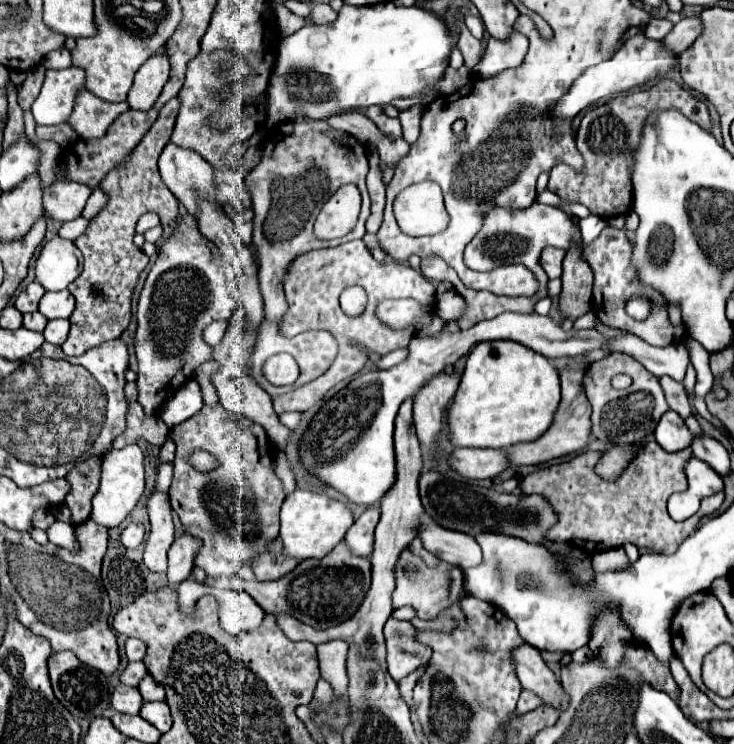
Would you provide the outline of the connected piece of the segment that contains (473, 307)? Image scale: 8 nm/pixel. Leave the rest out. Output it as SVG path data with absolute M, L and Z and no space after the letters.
M460 294L466 302L466 308L462 316L456 320L460 328L468 330L480 320L496 318L502 312L518 312L518 314L532 314L536 300L532 298L508 298L508 296L472 296L472 294Z

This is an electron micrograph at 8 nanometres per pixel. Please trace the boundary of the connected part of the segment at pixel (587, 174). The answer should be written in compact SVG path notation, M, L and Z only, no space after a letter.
M660 80L650 90L636 90L628 96L610 100L604 106L588 110L576 134L576 146L584 156L584 170L572 170L568 164L558 164L550 170L548 188L560 198L584 204L592 214L614 218L632 208L632 154L640 146L640 136L648 114L656 110L678 110L704 130L710 130L710 114L706 104L694 98L674 80Z

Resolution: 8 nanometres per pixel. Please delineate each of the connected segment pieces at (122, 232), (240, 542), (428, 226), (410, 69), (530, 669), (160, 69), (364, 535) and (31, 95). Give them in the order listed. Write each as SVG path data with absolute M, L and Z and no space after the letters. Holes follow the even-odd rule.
M178 96L160 110L158 120L136 146L136 150L128 156L128 162L114 168L102 180L100 188L108 192L108 204L100 210L98 216L90 220L86 232L74 240L84 254L84 268L82 274L68 286L70 294L76 298L76 310L70 316L70 336L62 344L66 356L80 356L94 346L120 338L130 322L132 290L138 282L138 276L148 266L148 256L132 242L136 234L136 222L144 212L155 212L162 226L169 225L178 217L178 200L164 186L156 166L164 146L170 142L176 124L176 110L180 110Z
M214 404L204 406L196 416L172 428L168 438L172 438L176 444L174 480L170 486L172 508L180 516L184 532L198 536L204 542L200 554L196 556L196 566L202 568L210 578L230 578L242 566L252 566L252 560L266 552L268 544L278 538L278 512L286 494L282 488L282 480L274 472L274 454L266 430L260 424L224 410L224 406L220 404ZM194 450L210 452L218 460L218 468L210 472L194 470L194 466L190 464L190 456Z
M420 182L402 190L394 200L394 214L400 230L412 237L433 235L447 228L442 191L434 182Z
M392 2L374 6L344 4L336 22L326 26L304 26L280 42L278 60L268 84L266 124L276 126L296 116L324 120L348 108L366 108L372 104L382 106L394 98L420 98L418 102L426 106L438 96L434 86L448 68L452 46L452 32L446 22L436 12L422 6L394 6Z
M520 644L516 650L512 650L512 662L516 666L516 676L522 688L536 692L544 702L548 702L548 706L566 710L568 696L556 682L552 670L542 660L540 650L532 648L530 644Z
M166 54L150 56L136 72L134 84L128 94L128 104L134 110L142 110L142 112L150 110L156 98L160 96L160 90L168 82L168 78L170 78L170 64Z
M370 506L368 510L362 512L362 516L346 532L348 546L350 546L350 550L354 554L358 554L358 556L370 556L372 554L374 528L376 528L378 520L380 520L380 508L378 506Z
M36 66L36 68L32 68L32 70L26 72L26 80L20 86L20 90L18 90L18 104L24 110L28 110L30 104L33 104L39 95L42 88L42 80L44 80L44 72L46 72L44 66Z

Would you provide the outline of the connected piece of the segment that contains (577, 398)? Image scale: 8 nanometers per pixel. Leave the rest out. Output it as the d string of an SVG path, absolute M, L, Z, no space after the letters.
M564 368L560 370L560 380L562 380L562 402L560 410L556 412L554 424L550 430L544 434L544 438L538 438L534 442L524 442L524 444L514 444L508 448L508 458L510 466L522 466L522 464L544 464L554 458L562 458L568 454L576 454L582 448L586 448L590 432L592 432L592 410L582 410L582 370L578 368Z

